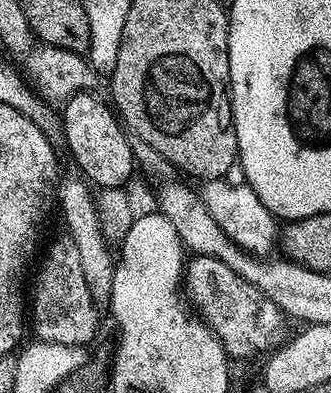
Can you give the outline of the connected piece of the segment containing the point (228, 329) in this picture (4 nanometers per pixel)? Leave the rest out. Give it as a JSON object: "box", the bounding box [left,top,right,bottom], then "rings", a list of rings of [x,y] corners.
{"box":[184,255,284,360],"rings":[[[194,255],[184,272],[184,291],[197,314],[222,343],[231,360],[246,359],[262,351],[282,327],[284,313],[256,285],[236,273],[224,261],[207,255]]]}

